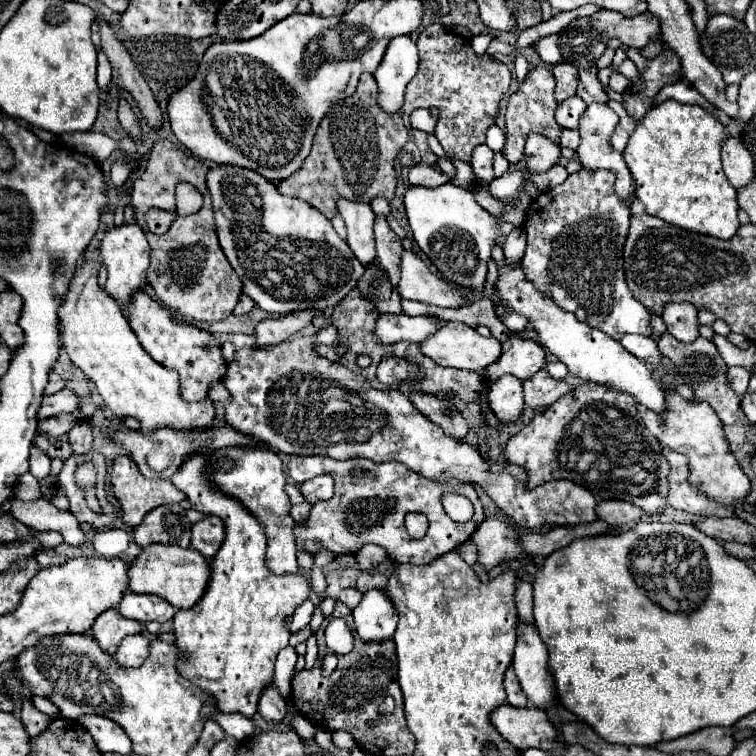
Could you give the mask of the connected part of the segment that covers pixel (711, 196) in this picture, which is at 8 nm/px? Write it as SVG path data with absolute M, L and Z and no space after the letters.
M664 100L660 106L648 110L646 118L636 126L630 142L624 150L626 164L636 180L636 198L642 200L646 212L692 232L702 232L720 240L730 240L740 222L738 222L738 202L736 190L726 180L720 162L722 142L728 138L720 120L698 104L680 104L676 100Z

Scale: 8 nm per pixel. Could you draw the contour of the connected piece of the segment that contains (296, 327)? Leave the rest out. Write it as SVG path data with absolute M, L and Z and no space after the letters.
M298 310L298 312L286 314L278 320L272 320L272 318L262 320L256 326L256 348L266 348L270 344L284 342L292 334L296 334L302 328L306 328L308 324L312 324L312 320L318 314L320 314L320 310Z

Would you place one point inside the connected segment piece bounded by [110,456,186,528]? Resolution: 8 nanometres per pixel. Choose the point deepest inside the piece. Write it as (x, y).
(137, 495)

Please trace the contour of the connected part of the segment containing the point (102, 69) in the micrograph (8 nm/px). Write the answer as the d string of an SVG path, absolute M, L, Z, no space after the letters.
M98 52L98 86L106 88L106 86L110 86L110 80L112 80L112 66L110 66L106 54Z

